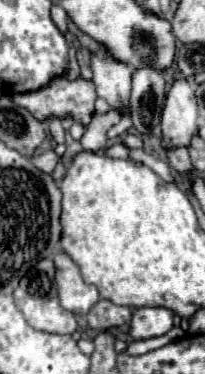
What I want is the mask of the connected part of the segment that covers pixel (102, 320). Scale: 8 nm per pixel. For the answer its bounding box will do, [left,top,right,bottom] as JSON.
[88,300,132,330]

